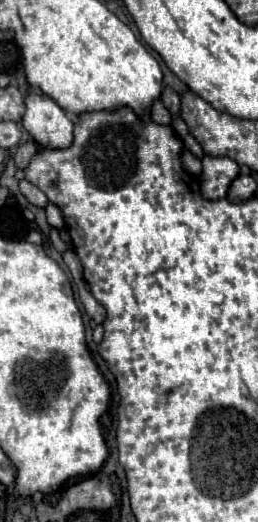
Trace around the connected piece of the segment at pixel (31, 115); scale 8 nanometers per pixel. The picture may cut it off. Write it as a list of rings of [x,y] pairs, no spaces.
[[[31,94],[25,106],[23,126],[43,148],[63,150],[73,144],[73,122],[51,98]]]

